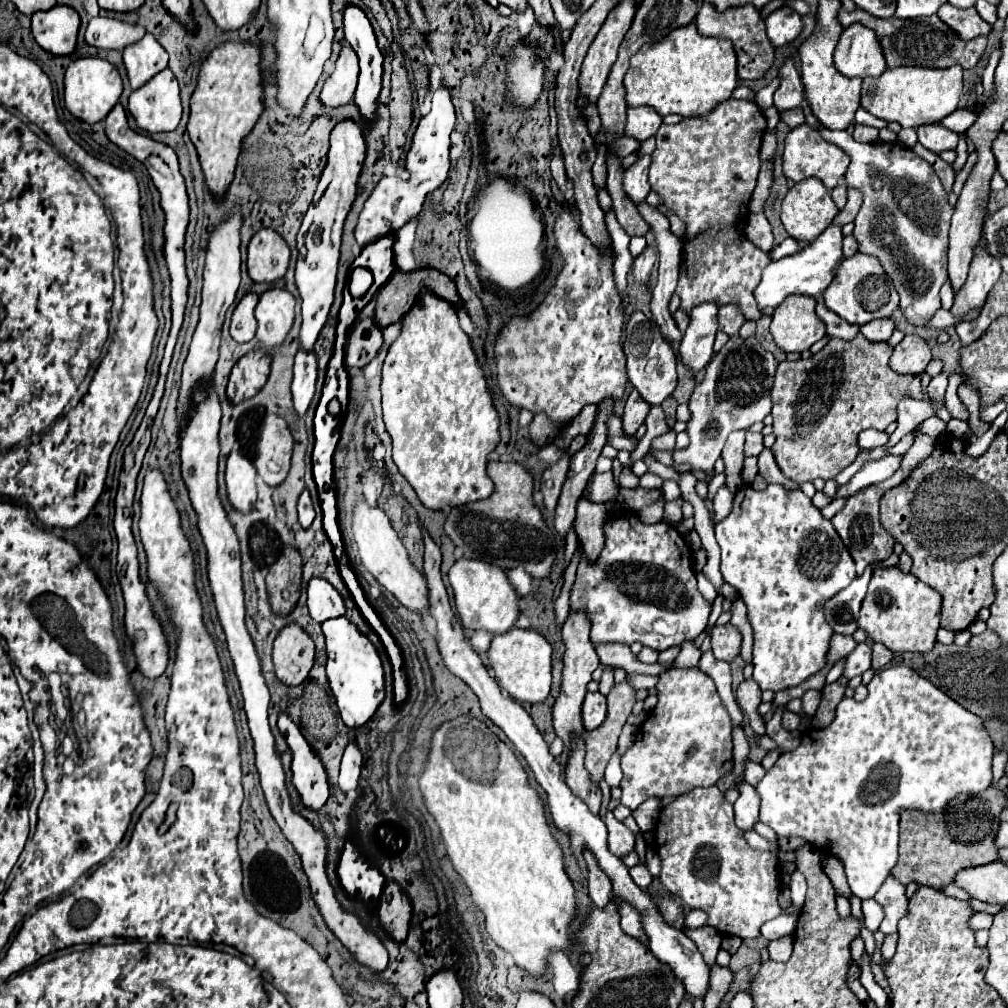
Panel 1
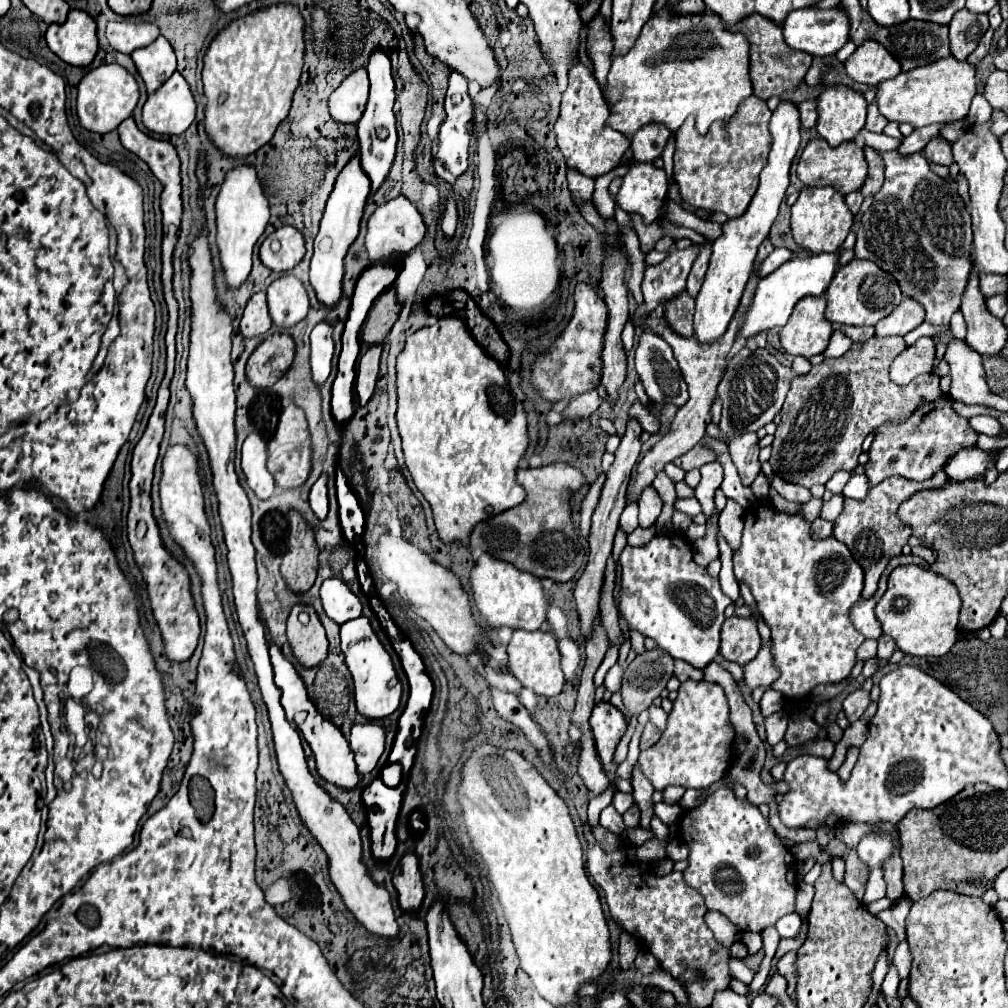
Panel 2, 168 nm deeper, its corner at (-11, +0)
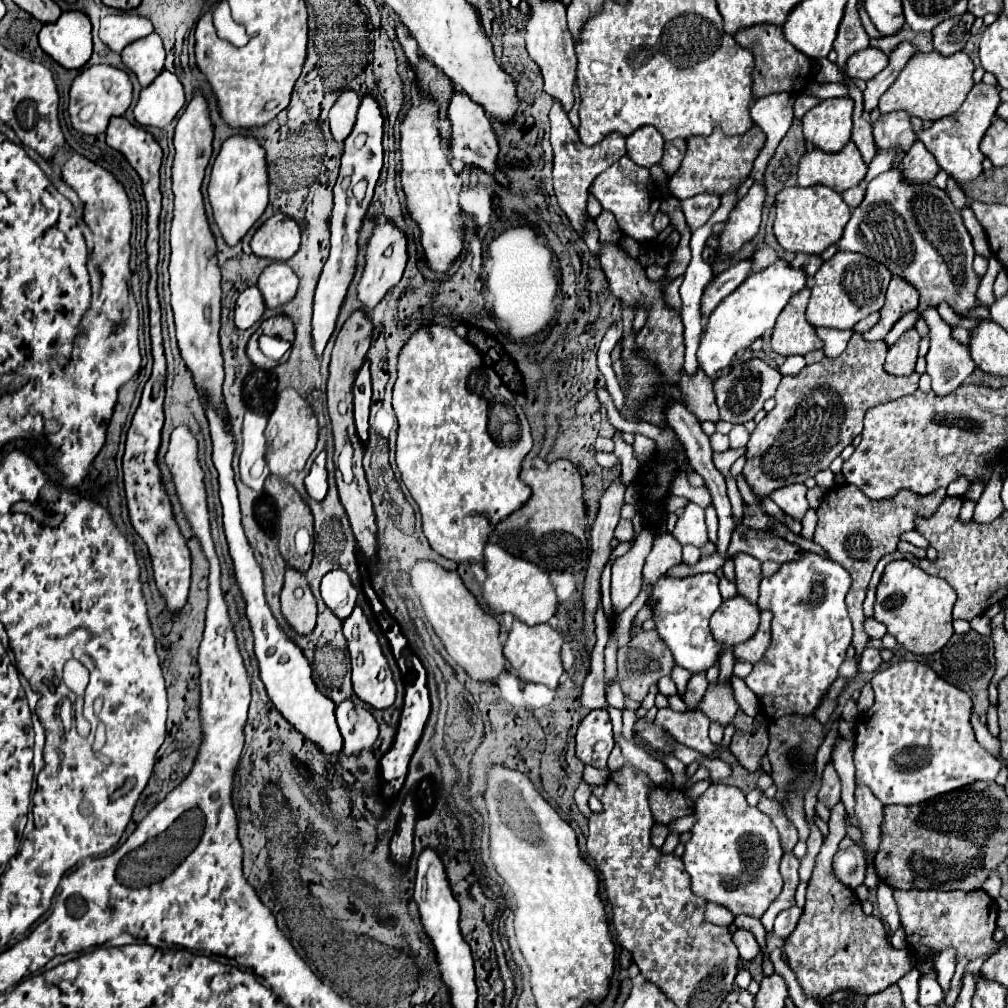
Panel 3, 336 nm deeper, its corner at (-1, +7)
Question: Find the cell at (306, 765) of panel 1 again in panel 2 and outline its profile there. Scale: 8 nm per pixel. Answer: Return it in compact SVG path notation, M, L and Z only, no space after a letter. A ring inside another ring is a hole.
M266 631L266 637L268 637L268 641L270 641L270 659L272 659L272 667L274 667L274 683L276 683L276 687L282 691L282 707L284 707L284 711L286 711L286 717L290 717L290 719L296 723L298 731L300 731L302 737L308 741L308 745L310 745L310 749L312 749L312 753L314 753L316 769L318 769L320 777L322 777L324 781L328 781L328 783L334 783L334 785L340 787L340 789L346 789L346 791L348 791L348 789L354 789L354 787L358 785L358 773L356 773L354 755L352 755L352 751L350 751L350 747L348 747L346 737L340 733L338 727L334 727L328 719L324 719L324 717L316 711L314 703L312 703L312 701L308 699L308 695L306 695L306 687L304 687L300 675L296 673L294 665L284 659L282 651L272 643L268 631Z

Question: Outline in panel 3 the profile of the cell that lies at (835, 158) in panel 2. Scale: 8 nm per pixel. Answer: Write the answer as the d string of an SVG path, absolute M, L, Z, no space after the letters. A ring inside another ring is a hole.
M848 142L838 154L810 150L798 166L798 186L808 188L814 184L828 186L838 194L858 186L868 172L858 148Z

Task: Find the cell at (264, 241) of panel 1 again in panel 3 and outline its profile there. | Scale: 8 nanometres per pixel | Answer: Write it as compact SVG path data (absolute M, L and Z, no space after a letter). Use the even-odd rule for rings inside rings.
M274 214L256 230L250 246L260 258L284 262L300 248L300 226L286 214Z

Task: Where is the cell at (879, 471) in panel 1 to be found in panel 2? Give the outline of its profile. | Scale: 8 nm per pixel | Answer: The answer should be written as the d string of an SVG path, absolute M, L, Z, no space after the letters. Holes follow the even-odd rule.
M854 475L846 487L844 487L844 495L850 497L850 499L866 499L868 491L870 491L870 483L866 479L866 475Z

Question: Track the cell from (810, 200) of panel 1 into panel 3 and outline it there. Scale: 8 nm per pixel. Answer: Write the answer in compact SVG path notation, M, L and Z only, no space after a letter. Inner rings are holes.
M810 186L810 188L784 188L776 194L776 220L774 234L778 244L796 254L822 254L828 246L836 244L842 238L844 226L850 220L850 208L844 204L842 196L828 186Z

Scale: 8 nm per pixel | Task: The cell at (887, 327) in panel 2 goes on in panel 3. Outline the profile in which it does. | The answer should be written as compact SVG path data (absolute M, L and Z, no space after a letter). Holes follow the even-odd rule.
M894 276L890 286L888 286L888 292L886 292L886 304L882 308L882 320L874 328L864 332L862 338L868 342L882 340L900 316L918 308L918 298L920 298L918 290L908 280Z

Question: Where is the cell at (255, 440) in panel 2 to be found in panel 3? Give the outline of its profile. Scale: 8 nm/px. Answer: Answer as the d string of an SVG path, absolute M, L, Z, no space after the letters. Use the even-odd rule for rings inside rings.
M246 412L244 426L242 426L242 454L240 454L240 476L246 486L260 492L264 486L266 476L270 474L264 454L266 454L266 428L268 418L258 412Z

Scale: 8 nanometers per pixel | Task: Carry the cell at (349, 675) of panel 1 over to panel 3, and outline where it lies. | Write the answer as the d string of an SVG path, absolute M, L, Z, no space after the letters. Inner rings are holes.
M356 606L352 616L348 616L344 620L344 634L346 634L350 656L352 656L352 684L354 684L356 696L378 710L390 708L394 704L394 698L396 698L396 684L392 680L392 670L386 662L386 656L382 654L378 636L372 632L368 618L364 616L360 606ZM358 656L362 656L364 662L358 662Z

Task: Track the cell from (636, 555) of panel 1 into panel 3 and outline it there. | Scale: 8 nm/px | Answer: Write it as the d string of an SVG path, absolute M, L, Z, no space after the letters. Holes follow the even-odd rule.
M696 574L688 578L666 578L662 576L652 590L652 606L656 630L662 640L668 644L678 666L690 670L692 674L706 672L712 668L720 656L722 644L712 638L709 630L710 616L722 604L722 596L718 590L716 574Z

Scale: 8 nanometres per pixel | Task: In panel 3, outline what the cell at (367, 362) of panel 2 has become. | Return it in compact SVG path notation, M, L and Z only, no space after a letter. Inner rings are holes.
M368 362L362 366L358 372L358 378L354 382L354 418L356 418L356 430L358 438L362 444L368 444L368 412L370 412L370 400L372 400L372 390L370 390L370 370Z

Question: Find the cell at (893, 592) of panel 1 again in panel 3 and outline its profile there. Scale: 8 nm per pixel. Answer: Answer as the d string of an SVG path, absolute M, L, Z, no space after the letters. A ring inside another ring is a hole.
M908 560L890 562L876 590L874 618L886 624L888 634L892 634L906 650L914 654L934 654L938 652L954 634L952 628L952 608L956 602L956 592L946 584L946 580L930 576L918 570Z

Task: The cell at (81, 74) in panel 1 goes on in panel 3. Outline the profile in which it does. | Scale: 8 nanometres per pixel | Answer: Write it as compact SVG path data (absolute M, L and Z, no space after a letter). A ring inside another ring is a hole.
M98 64L84 68L72 82L70 88L70 120L74 130L84 134L104 134L112 116L124 116L128 106L132 104L132 82L124 70L114 66Z

